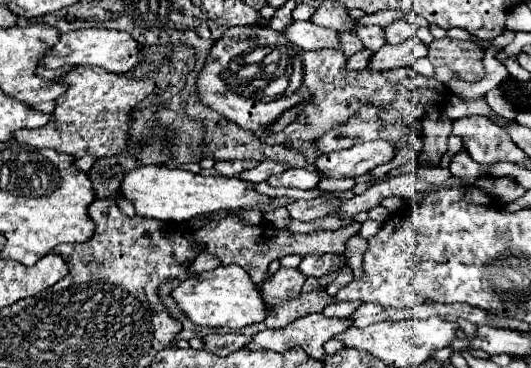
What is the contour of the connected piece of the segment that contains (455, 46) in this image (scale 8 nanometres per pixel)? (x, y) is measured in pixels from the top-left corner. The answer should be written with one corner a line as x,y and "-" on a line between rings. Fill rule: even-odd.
434,40
428,46
428,60
434,66
448,66
456,78
466,82
476,82
486,76
484,70
484,58
474,56
474,50
478,46
466,40

